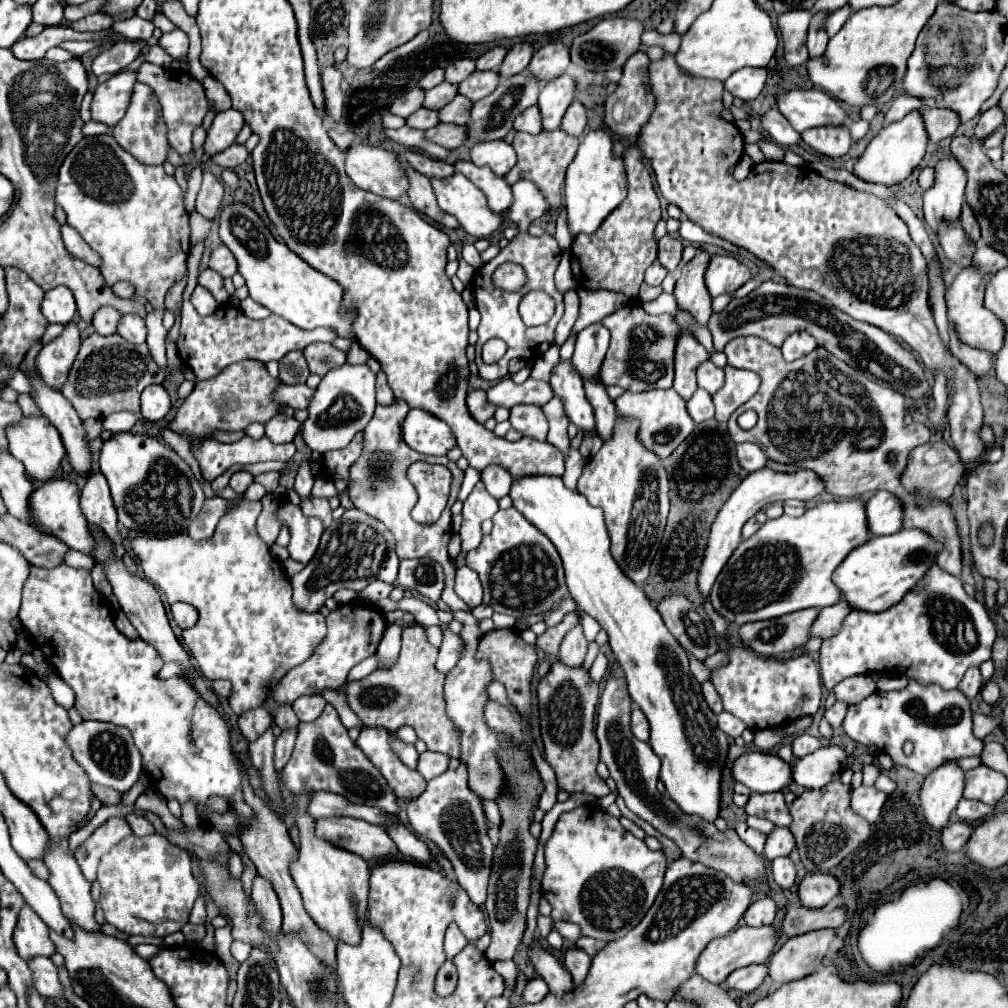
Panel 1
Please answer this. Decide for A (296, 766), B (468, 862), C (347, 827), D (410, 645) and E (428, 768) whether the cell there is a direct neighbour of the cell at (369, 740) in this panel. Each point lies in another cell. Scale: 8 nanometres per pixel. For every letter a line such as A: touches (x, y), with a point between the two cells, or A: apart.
A: touches (376, 768)
B: touches (422, 793)
C: apart
D: touches (378, 727)
E: touches (420, 774)

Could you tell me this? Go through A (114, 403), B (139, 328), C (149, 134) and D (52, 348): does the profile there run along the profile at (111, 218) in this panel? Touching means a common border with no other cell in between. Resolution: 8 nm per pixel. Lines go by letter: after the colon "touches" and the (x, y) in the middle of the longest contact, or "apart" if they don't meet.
A: touches (154, 357)
B: touches (146, 331)
C: touches (131, 153)
D: apart

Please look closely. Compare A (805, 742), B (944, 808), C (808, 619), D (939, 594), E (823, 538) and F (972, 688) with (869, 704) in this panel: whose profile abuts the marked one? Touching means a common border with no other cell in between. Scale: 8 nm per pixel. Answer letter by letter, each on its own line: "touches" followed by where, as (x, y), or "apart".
A: apart
B: touches (940, 765)
C: apart
D: touches (931, 684)
E: apart
F: touches (963, 694)

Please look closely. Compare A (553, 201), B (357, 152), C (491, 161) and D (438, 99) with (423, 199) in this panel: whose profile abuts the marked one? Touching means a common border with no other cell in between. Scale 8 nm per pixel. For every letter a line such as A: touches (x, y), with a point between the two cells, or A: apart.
A: apart
B: touches (403, 175)
C: apart
D: apart

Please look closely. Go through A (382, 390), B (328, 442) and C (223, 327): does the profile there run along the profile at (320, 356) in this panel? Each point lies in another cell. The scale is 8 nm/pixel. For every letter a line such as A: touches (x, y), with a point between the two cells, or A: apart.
A: apart
B: touches (333, 368)
C: touches (315, 342)

